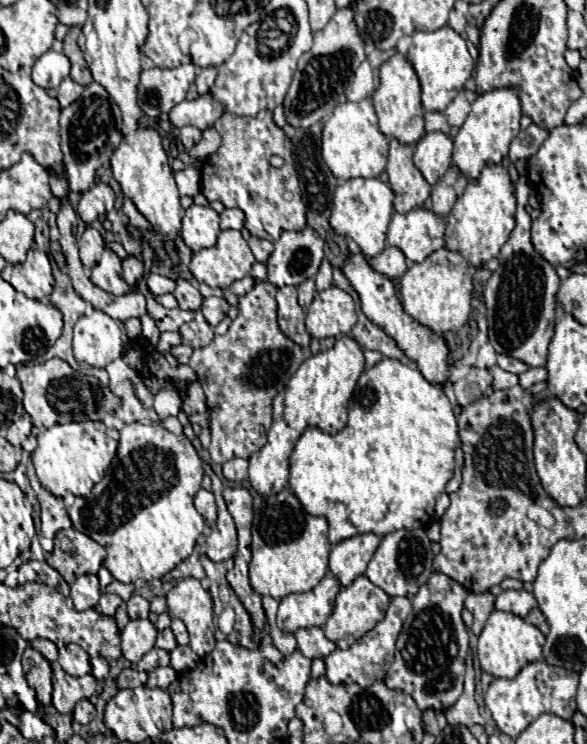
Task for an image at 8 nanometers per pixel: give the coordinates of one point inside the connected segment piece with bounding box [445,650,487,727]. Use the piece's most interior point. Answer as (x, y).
(464, 712)

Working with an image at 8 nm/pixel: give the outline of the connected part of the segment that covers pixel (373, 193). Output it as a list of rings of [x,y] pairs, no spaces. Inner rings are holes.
[[[347,179],[337,187],[333,195],[329,225],[337,235],[355,241],[361,253],[371,259],[385,249],[385,235],[393,213],[393,197],[395,195],[391,187],[379,179]]]

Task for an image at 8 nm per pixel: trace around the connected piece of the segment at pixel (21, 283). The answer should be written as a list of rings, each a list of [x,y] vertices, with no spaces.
[[[31,249],[25,263],[13,265],[13,275],[9,281],[17,291],[25,293],[29,299],[49,297],[53,291],[53,273],[51,263],[45,251]]]

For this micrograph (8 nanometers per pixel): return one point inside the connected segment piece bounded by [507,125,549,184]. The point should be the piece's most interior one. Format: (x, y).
(526, 144)

